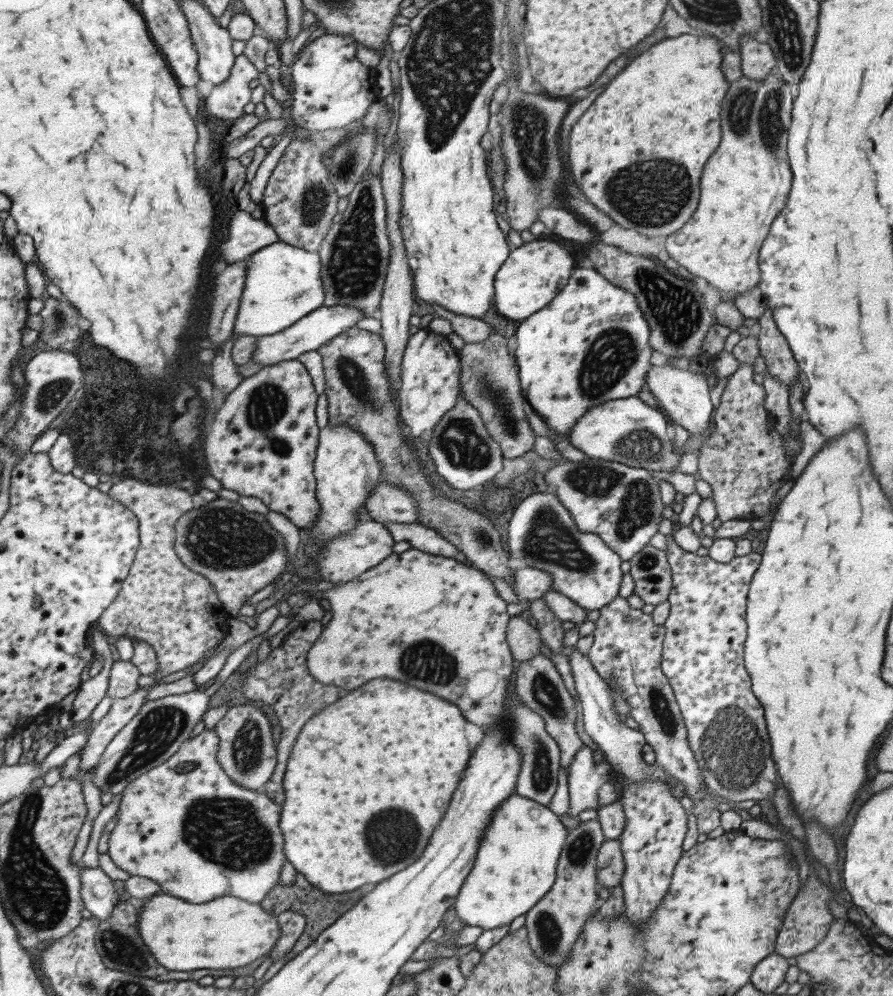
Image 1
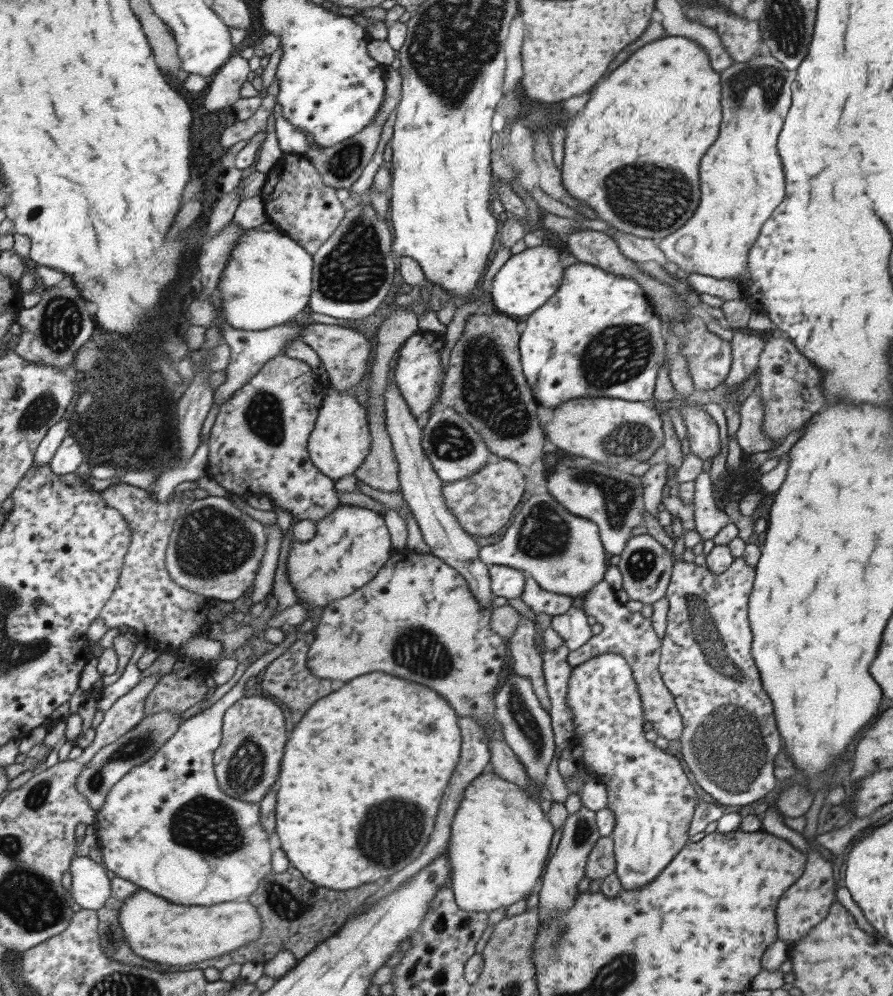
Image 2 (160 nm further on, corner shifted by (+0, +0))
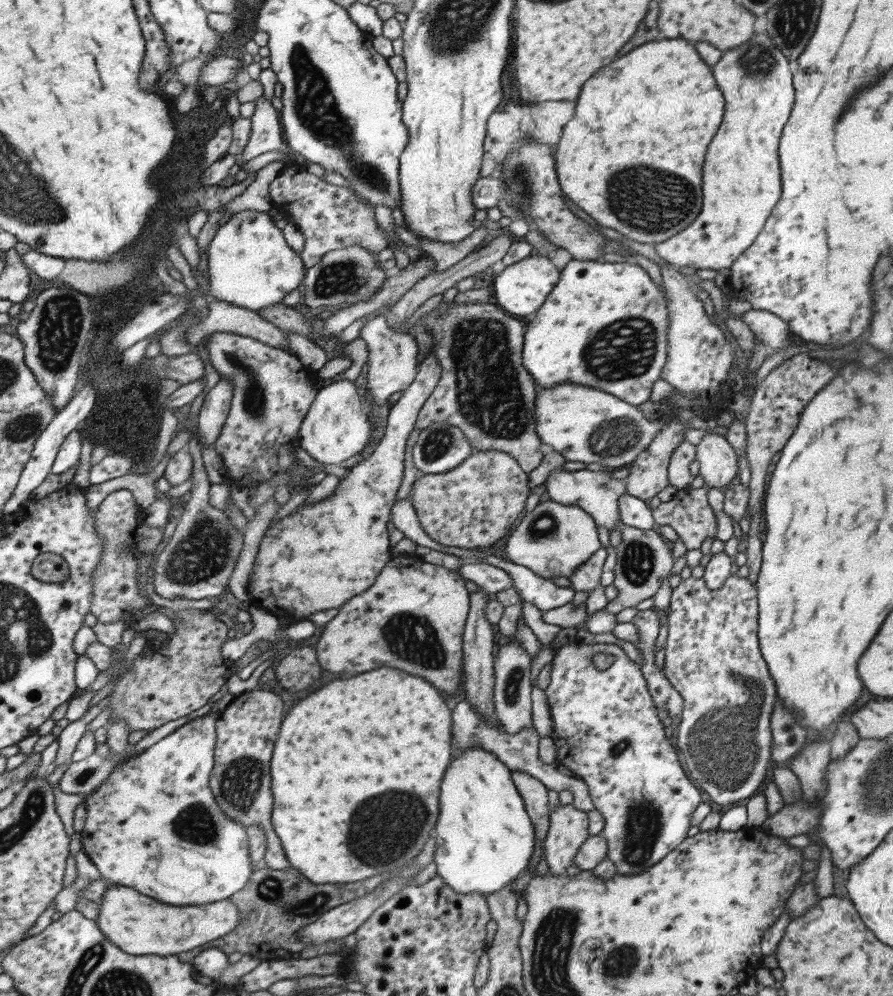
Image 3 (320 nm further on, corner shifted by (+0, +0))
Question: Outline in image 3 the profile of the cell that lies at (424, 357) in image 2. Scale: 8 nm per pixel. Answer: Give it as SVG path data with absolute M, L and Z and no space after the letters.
M383 315L370 318L364 325L361 325L358 338L365 341L367 352L367 373L365 376L365 386L370 400L374 404L383 405L390 394L398 390L405 390L414 379L417 372L417 344L413 335L409 333L394 333L386 323Z

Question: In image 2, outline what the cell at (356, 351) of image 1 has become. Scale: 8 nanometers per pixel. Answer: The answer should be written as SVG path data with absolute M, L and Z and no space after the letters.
M315 323L305 327L300 332L300 339L310 346L323 365L324 372L329 378L331 388L340 393L349 393L355 397L355 388L363 380L369 366L369 350L371 343L356 330L338 325Z

